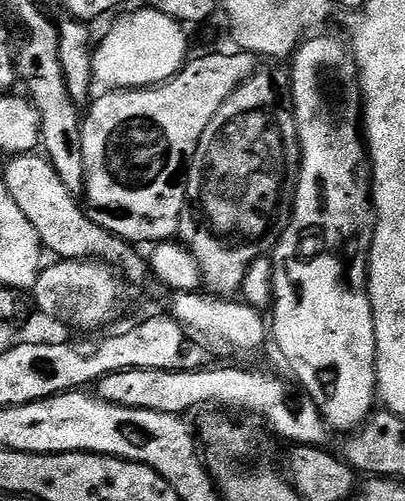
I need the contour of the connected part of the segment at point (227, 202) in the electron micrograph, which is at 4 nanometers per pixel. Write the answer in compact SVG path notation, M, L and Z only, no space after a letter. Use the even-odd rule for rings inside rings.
M274 64L271 70L265 70L265 68L255 70L254 75L239 90L234 90L232 96L228 96L228 100L224 100L220 112L216 112L216 116L212 116L208 128L204 128L204 136L200 136L198 147L196 148L196 156L192 160L190 171L186 174L186 203L182 209L182 219L178 225L178 234L184 245L196 256L202 269L202 281L205 289L212 295L237 295L242 289L244 276L248 272L252 260L267 257L274 247L278 245L278 241L282 239L282 233L286 231L288 224L292 221L294 197L298 187L298 173L302 167L302 149L298 143L298 129L294 119L294 107L290 91L292 78L287 71L285 74L278 66L281 65Z

